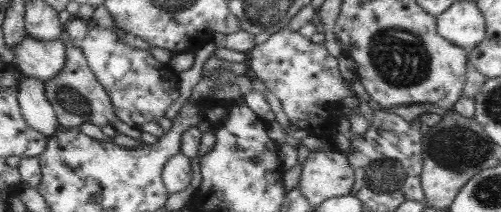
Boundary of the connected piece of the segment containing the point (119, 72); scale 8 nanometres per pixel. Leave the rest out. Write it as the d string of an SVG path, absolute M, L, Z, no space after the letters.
M96 26L88 30L80 46L92 71L115 103L118 115L131 126L141 128L147 123L158 124L162 118L166 118L168 108L180 100L178 74L156 60L152 52L124 42L114 30Z

